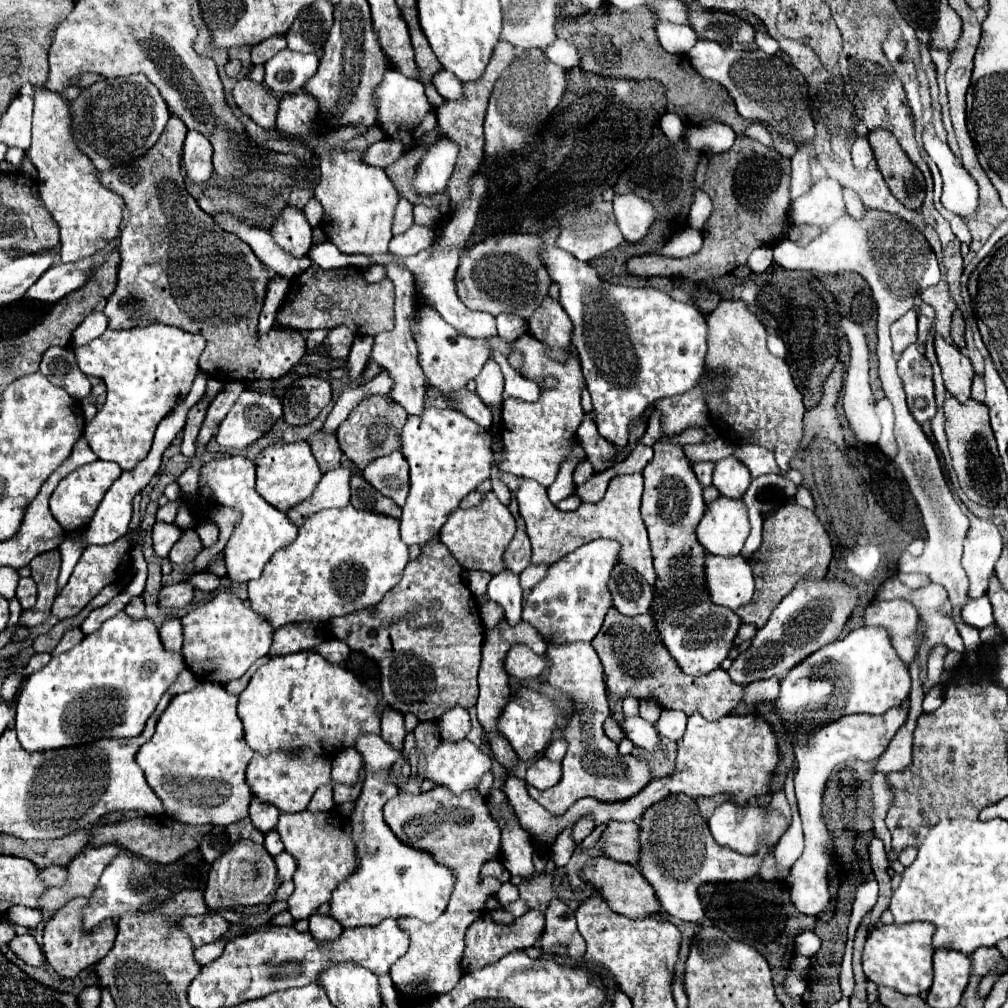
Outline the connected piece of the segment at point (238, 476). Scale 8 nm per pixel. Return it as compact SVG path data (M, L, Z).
M244 456L218 458L218 460L208 462L200 470L200 486L208 484L212 488L212 498L208 506L224 504L242 512L242 522L238 522L238 526L234 528L236 532L232 534L232 538L228 540L224 548L228 578L234 582L248 582L248 580L260 578L272 554L292 544L298 534L298 528L292 522L288 522L284 512L272 508L264 498L258 496L254 480L256 480L256 466Z

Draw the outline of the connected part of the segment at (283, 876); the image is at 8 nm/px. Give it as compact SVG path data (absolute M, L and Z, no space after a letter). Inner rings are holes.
M288 852L278 854L274 860L276 860L276 868L278 868L278 878L280 878L282 882L292 880L292 876L294 876L294 872L296 872L296 860L294 860Z

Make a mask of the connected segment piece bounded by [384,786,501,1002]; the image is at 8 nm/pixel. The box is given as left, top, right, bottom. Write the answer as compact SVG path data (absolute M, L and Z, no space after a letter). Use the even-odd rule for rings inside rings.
M436 786L430 792L420 792L416 796L398 792L398 796L386 802L384 820L404 844L430 852L440 864L456 872L456 886L442 918L432 924L416 918L398 918L398 924L410 934L410 948L406 956L402 956L390 970L396 990L410 1002L424 1000L426 996L446 994L462 976L460 958L464 952L464 934L468 926L484 914L486 898L496 895L490 892L490 888L499 890L501 887L496 878L480 878L480 868L484 862L498 858L500 854L500 828L492 820L488 802L480 792L464 792L456 796L444 786ZM422 976L430 980L422 984L424 994L416 996L412 988L416 978Z

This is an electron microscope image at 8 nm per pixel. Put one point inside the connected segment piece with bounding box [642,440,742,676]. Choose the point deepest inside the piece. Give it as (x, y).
(699, 635)

